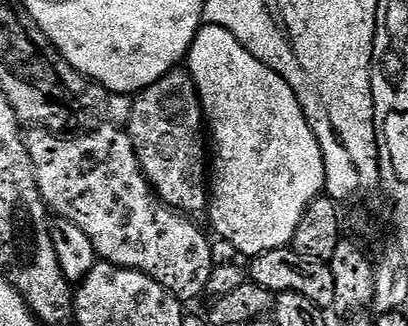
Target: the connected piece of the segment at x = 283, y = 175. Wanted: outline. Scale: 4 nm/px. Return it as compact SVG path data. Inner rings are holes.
M205 22L199 33L194 37L186 56L186 70L192 76L194 85L198 89L200 104L204 110L204 121L206 124L207 134L210 136L210 194L208 196L208 209L206 219L212 222L212 227L217 231L216 235L225 239L234 245L241 256L255 257L273 251L282 249L291 244L294 233L306 213L306 209L315 199L325 194L324 182L326 181L326 165L324 164L324 154L318 145L318 137L314 137L314 129L306 121L306 113L302 113L302 105L298 105L298 97L294 97L294 89L274 73L258 57L254 57L247 51L240 42L226 28L218 26L217 23Z

